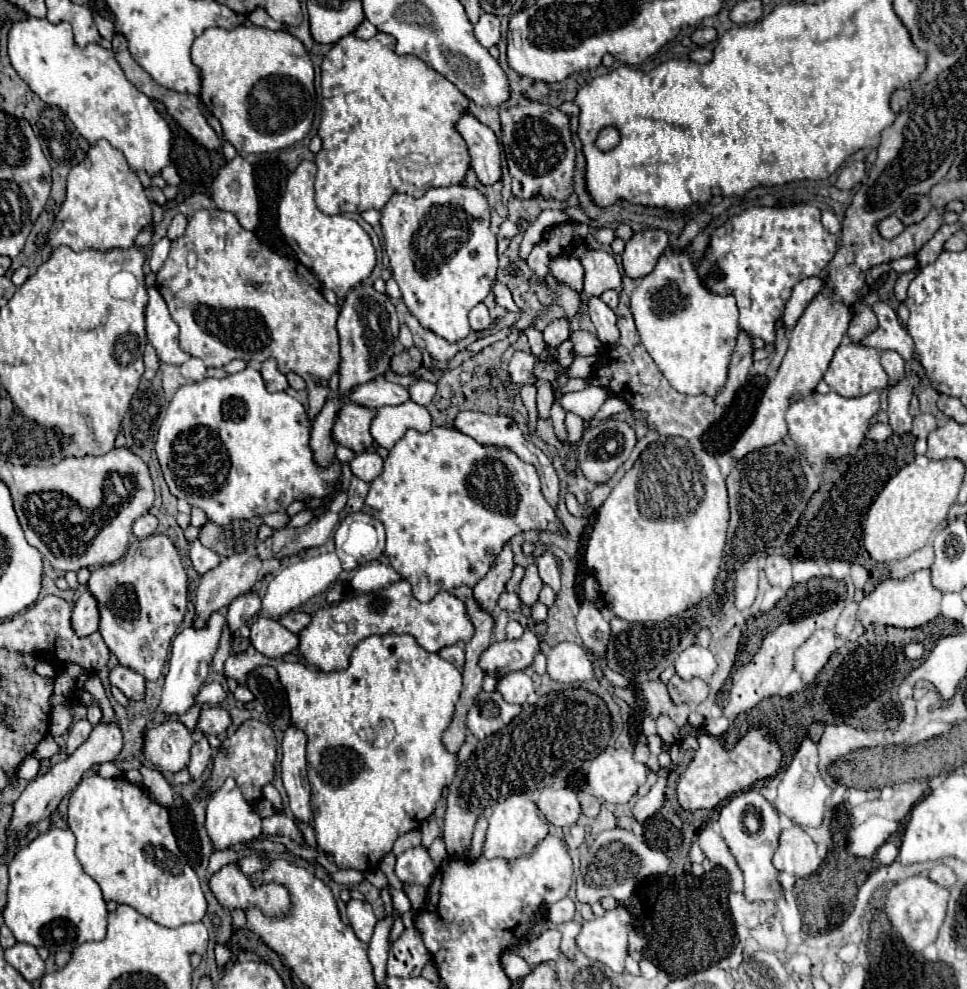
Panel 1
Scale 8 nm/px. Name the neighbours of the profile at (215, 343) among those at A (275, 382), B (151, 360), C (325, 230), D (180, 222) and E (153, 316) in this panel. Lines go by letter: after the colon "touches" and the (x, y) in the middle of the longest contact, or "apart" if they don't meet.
A: touches (276, 364)
B: apart
C: touches (315, 276)
D: touches (184, 232)
E: touches (173, 320)

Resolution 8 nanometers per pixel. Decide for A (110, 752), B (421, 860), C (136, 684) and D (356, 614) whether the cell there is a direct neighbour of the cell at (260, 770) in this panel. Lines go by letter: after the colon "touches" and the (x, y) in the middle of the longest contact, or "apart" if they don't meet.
A: apart
B: apart
C: apart
D: apart

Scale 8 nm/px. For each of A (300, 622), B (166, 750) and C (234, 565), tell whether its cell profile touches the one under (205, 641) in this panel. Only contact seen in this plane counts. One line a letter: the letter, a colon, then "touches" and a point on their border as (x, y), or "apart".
A: apart
B: touches (164, 720)
C: touches (207, 617)

